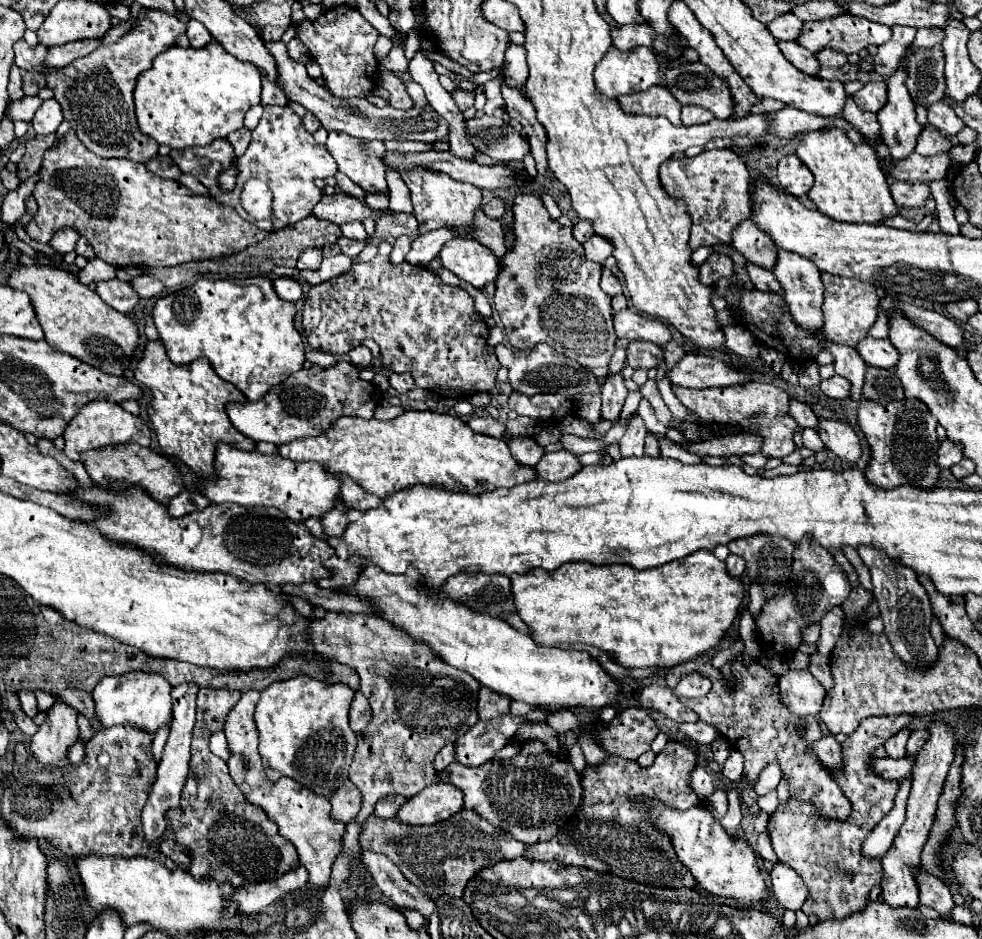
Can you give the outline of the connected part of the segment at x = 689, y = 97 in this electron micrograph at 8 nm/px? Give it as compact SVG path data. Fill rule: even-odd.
M692 62L666 72L668 90L680 104L696 104L726 120L734 112L734 98L724 78L716 76L706 64Z

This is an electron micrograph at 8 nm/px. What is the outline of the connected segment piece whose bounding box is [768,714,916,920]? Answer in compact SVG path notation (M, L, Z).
M912 714L870 716L868 720L862 720L856 732L848 734L846 742L842 744L844 772L834 772L834 780L842 786L844 794L852 802L852 814L848 820L838 822L822 818L812 804L800 804L792 798L786 806L778 806L778 810L770 816L768 834L778 860L796 870L808 886L810 896L802 906L806 914L816 914L818 920L846 918L864 908L870 888L880 884L880 860L864 860L864 856L860 856L860 844L868 832L872 832L872 828L892 810L900 784L884 780L872 770L870 764L874 760L874 750L884 746L892 734L908 726L914 718L916 716Z

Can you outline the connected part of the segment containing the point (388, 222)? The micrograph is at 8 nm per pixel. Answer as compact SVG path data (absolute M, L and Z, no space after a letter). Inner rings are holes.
M396 214L396 216L386 216L384 220L378 220L376 222L376 236L368 240L374 242L374 240L382 240L386 236L394 236L394 238L400 238L400 236L410 236L410 238L418 238L418 220L410 214Z

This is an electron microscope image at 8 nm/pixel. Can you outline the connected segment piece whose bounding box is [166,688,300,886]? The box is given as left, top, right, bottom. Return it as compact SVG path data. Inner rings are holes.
M200 688L198 692L198 724L196 734L192 738L192 760L190 774L186 786L182 790L180 806L168 810L166 818L174 830L176 842L182 844L190 854L190 872L200 876L212 876L220 882L230 882L234 886L256 884L268 878L276 878L292 868L296 868L298 854L292 842L278 834L276 822L264 814L264 810L256 804L250 804L240 790L236 790L234 780L228 774L228 766L224 760L214 756L208 748L210 734L200 730L200 720L216 720L216 732L224 730L224 722L228 712L240 700L240 690L224 690L224 688Z

